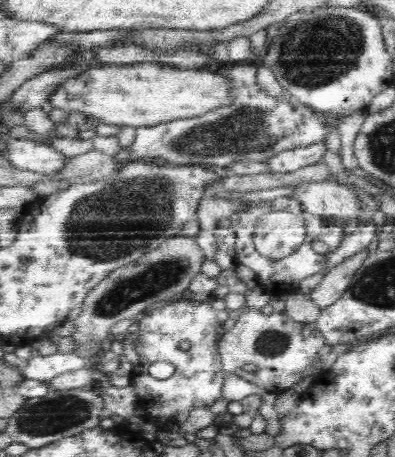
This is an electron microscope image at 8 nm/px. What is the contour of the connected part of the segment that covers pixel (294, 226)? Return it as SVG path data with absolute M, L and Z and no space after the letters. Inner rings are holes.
M285 209L258 218L252 241L262 256L281 259L290 256L306 239L303 214L294 215Z

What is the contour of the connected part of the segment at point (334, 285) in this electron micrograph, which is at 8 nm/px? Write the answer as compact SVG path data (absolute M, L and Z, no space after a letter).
M362 249L353 257L344 259L331 271L328 271L320 283L310 291L308 297L320 310L326 310L339 298L342 298L344 291L351 285L352 278L360 268L360 265L368 257L368 251Z

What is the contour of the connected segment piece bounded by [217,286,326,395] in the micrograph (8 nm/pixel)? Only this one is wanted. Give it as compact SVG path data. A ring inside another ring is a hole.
M260 286L245 290L244 295L248 308L241 310L236 324L228 332L221 332L217 342L223 372L237 374L270 394L283 394L302 380L306 368L312 366L314 358L324 348L325 336L315 323L293 321L284 312L262 313L260 308L266 305L271 296L264 293Z

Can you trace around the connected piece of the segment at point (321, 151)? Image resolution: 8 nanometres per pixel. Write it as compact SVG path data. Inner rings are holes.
M322 140L308 146L285 150L277 157L271 158L267 163L271 165L273 172L294 172L305 166L310 166L311 164L322 161L328 149L326 141Z

